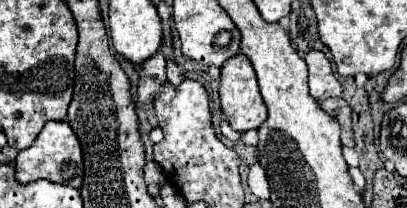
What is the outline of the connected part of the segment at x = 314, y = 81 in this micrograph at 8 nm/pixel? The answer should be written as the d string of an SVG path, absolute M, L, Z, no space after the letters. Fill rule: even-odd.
M309 51L305 55L309 67L309 87L311 97L325 101L329 97L341 97L343 87L331 69L331 61L321 51Z

